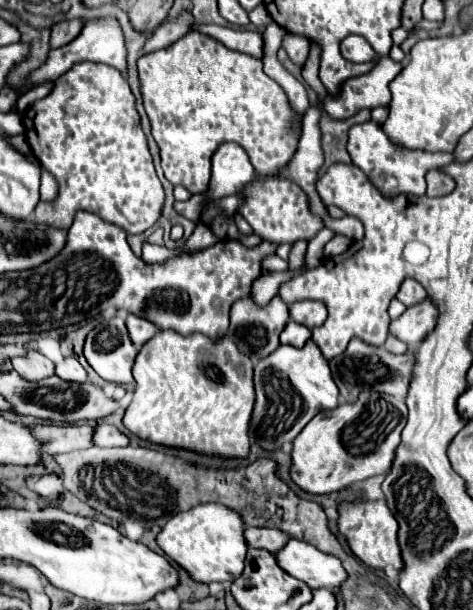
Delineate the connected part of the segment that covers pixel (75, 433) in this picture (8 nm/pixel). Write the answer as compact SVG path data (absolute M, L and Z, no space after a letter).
M40 423L40 425L32 425L30 431L44 445L42 451L48 455L92 447L92 427L86 423L82 425Z

